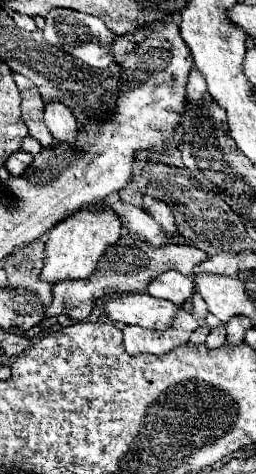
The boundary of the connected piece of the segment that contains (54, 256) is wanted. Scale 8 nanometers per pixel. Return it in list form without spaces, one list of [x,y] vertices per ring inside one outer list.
[[[103,207],[99,211],[79,209],[77,213],[69,215],[67,219],[59,221],[51,231],[47,239],[47,259],[41,273],[41,281],[47,281],[51,285],[63,281],[63,279],[85,279],[95,271],[95,265],[101,257],[101,253],[113,245],[113,241],[119,241],[121,237],[121,219],[113,213],[113,209]]]

